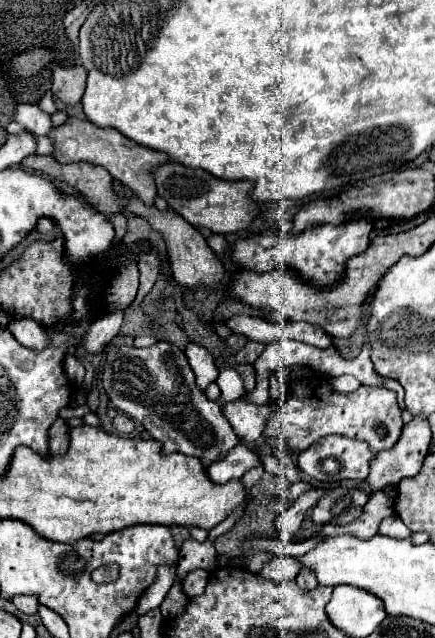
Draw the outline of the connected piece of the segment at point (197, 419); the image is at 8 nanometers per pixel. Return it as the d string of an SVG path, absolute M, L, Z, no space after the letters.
M120 310L103 314L93 322L83 340L87 352L101 350L107 354L103 368L103 388L109 400L121 412L141 422L153 440L163 442L165 452L183 452L185 456L197 456L205 464L225 458L225 454L239 442L239 438L225 418L223 406L227 402L243 398L245 386L241 374L235 368L221 370L221 396L217 400L209 400L205 392L197 388L195 374L187 364L187 356L177 346L159 340L149 348L112 348L110 343L118 335L123 317L124 313Z

